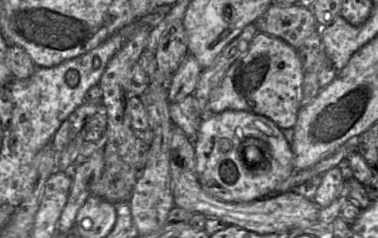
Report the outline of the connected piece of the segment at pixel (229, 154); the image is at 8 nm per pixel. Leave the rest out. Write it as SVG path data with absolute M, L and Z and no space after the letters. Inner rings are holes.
M226 110L218 114L207 115L202 120L201 126L199 127L198 135L194 142L194 148L195 148L195 157L196 157L196 170L197 170L198 180L201 187L207 194L224 202L231 202L231 203L251 202L254 200L258 200L261 198L265 198L265 197L277 194L278 187L296 171L293 164L293 152L292 152L291 146L285 139L281 129L267 117L246 112L246 111ZM249 139L256 139L260 141L265 147L264 152L262 149L260 149L260 151L263 153L263 156L265 154L265 158L263 159L263 162L258 166L251 166L242 157L243 148L246 148L245 141Z

